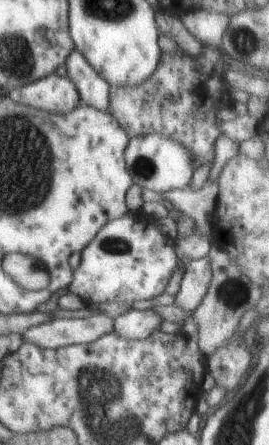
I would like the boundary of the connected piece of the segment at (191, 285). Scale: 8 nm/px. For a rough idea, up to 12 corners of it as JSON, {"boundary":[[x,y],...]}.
{"boundary":[[208,255],[187,262],[176,306],[200,306],[212,268]]}

